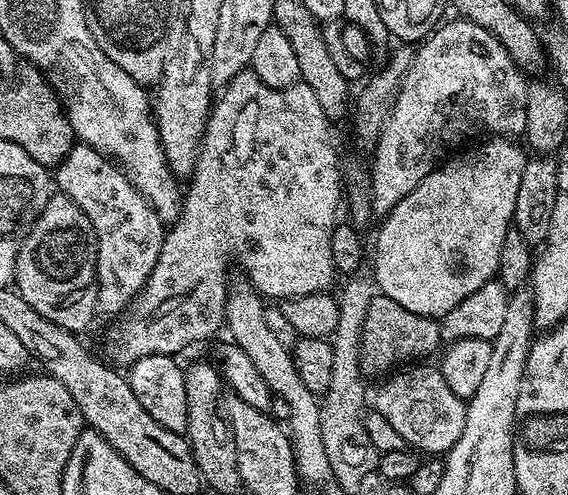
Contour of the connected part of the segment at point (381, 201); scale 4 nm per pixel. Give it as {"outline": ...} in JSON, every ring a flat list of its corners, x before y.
{"outline":[[464,19,452,20,438,24,416,46,414,61,402,81,377,144,371,150,373,169,369,176,369,198,373,201,374,214,390,213,423,183,429,172,442,164,450,151,482,135,517,139,524,134,526,74,491,31,483,31,483,27]]}

